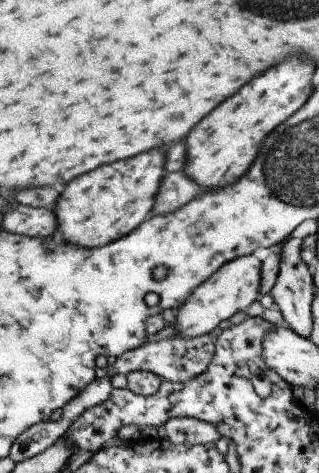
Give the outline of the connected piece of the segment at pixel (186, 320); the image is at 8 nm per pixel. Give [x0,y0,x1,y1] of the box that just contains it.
[174,255,263,339]

